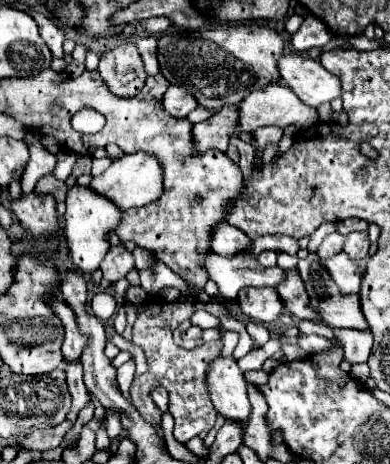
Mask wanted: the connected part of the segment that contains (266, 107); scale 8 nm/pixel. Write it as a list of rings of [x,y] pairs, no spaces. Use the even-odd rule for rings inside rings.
[[[278,82],[268,84],[258,92],[250,92],[240,104],[240,130],[254,132],[262,126],[296,126],[298,130],[310,128],[318,122],[316,108],[310,108]]]

